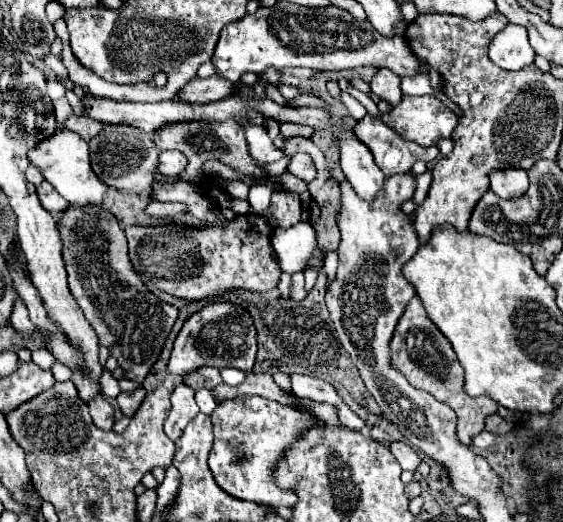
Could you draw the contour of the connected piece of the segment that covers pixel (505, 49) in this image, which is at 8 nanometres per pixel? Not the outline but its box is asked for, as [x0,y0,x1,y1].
[488,25,534,71]

